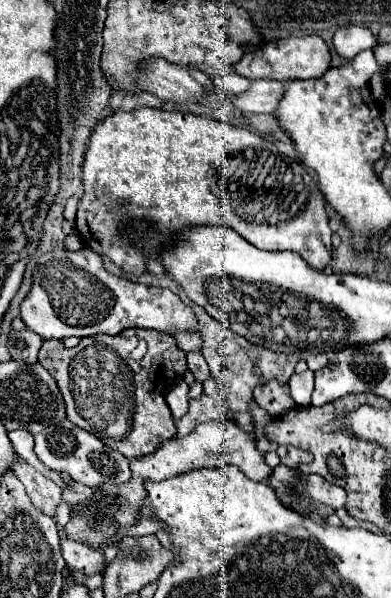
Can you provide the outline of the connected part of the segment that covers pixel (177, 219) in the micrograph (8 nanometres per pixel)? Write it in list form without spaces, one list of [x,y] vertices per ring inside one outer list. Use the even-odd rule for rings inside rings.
[[[151,107],[115,111],[91,133],[83,163],[83,185],[85,195],[79,201],[77,229],[85,233],[87,221],[91,235],[103,247],[103,255],[125,273],[145,273],[145,261],[155,259],[189,225],[227,225],[257,249],[295,251],[319,271],[331,259],[325,201],[307,169],[279,153],[271,141],[217,119]]]

